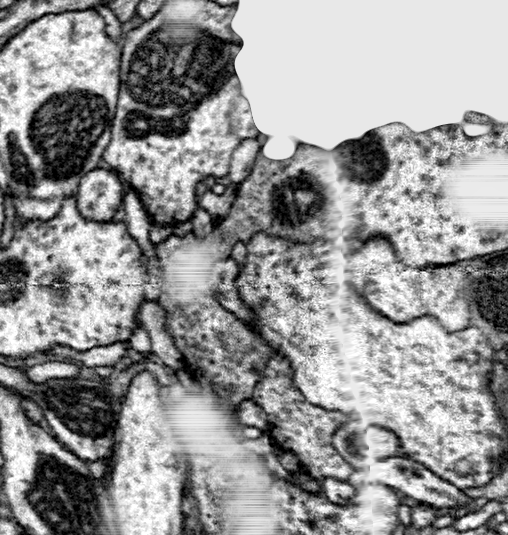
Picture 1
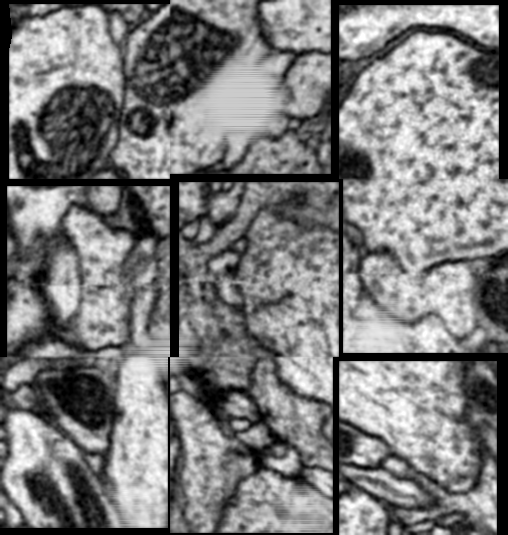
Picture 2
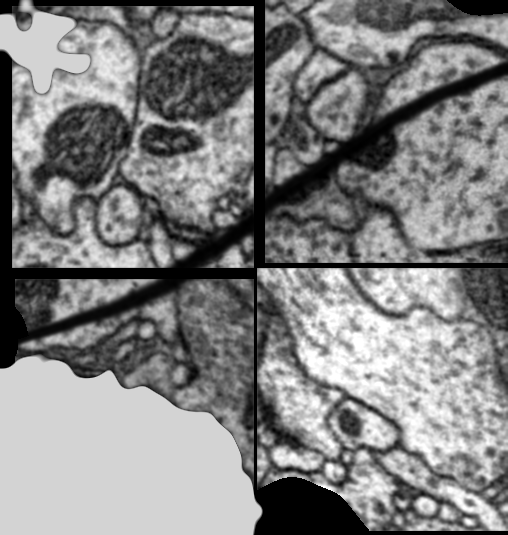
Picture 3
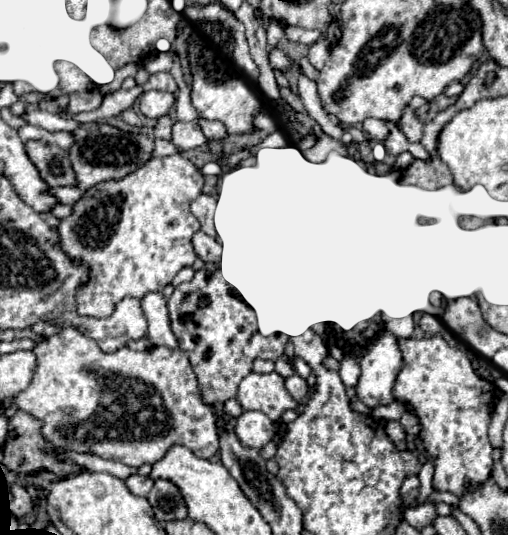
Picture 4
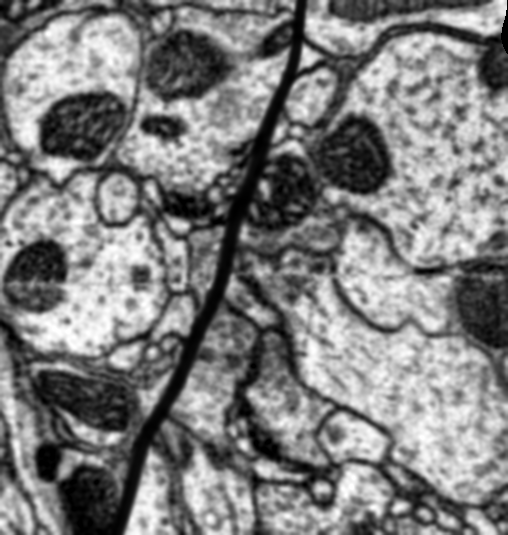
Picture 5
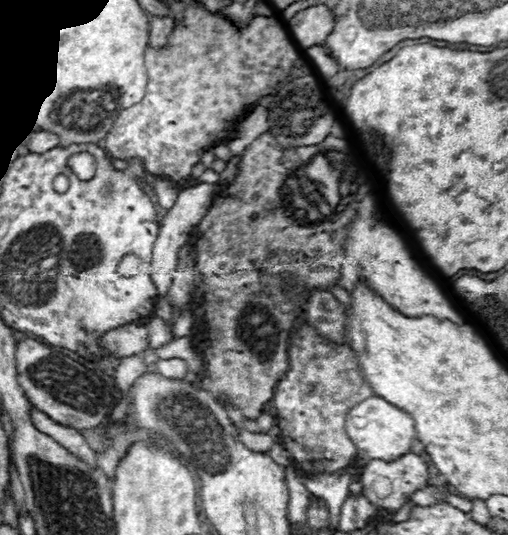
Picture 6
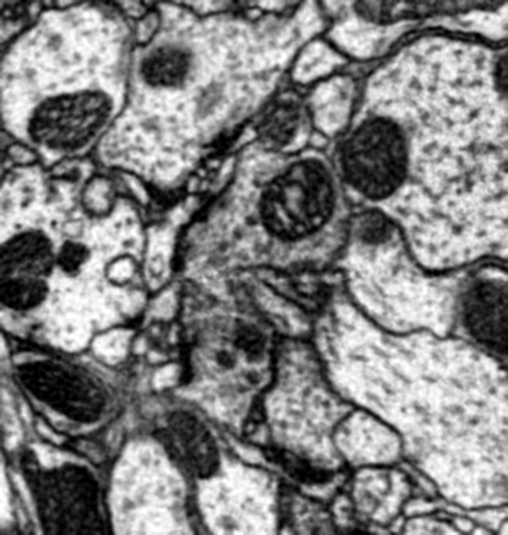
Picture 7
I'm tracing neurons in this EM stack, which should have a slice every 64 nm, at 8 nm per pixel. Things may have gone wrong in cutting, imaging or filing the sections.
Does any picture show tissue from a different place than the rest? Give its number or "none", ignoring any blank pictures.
4

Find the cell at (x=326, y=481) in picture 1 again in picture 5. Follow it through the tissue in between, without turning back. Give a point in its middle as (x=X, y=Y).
(x=322, y=489)

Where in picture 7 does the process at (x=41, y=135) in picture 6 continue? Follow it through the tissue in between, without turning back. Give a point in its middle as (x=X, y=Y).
(x=23, y=156)

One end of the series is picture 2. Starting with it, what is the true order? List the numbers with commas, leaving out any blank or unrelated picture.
2, 1, 3, 5, 7, 6

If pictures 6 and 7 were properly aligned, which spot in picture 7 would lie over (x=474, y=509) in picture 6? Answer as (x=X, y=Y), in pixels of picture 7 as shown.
(x=460, y=519)

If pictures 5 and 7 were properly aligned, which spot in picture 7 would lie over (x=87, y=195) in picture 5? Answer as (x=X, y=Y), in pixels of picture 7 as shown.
(x=68, y=190)

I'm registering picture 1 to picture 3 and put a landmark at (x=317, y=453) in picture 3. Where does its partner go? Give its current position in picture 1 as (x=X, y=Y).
(x=322, y=477)

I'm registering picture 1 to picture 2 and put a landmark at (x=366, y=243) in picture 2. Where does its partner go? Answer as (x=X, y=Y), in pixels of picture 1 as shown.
(x=359, y=241)

